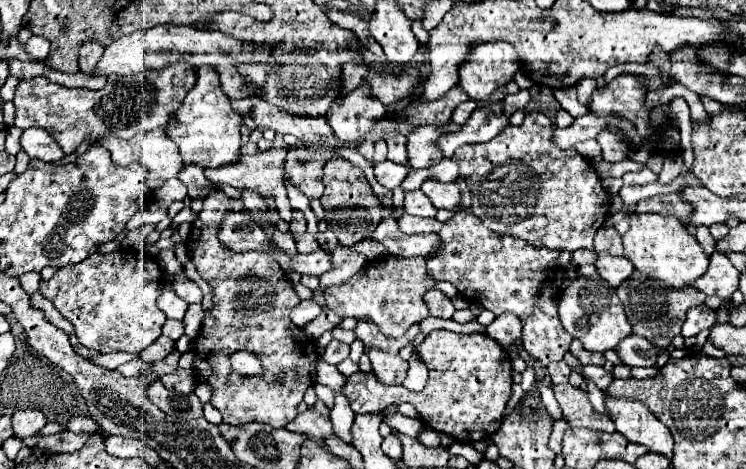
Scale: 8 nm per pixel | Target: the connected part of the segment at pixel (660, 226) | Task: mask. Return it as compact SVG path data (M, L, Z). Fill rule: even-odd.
M632 214L630 216L630 230L622 236L622 242L624 242L624 256L628 256L628 260L636 266L636 270L640 270L642 274L652 274L652 278L656 278L672 288L682 288L684 284L692 284L708 268L708 256L702 250L702 246L698 244L692 230L682 226L682 222L672 216Z

